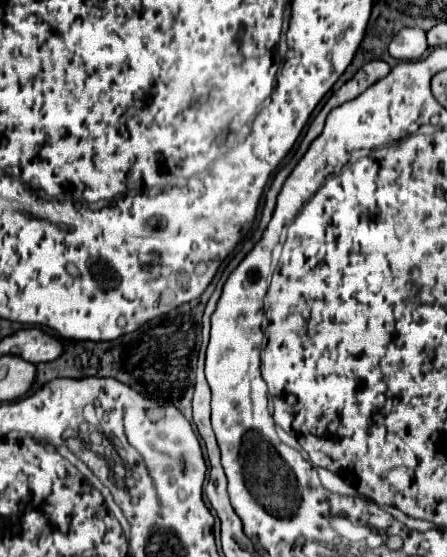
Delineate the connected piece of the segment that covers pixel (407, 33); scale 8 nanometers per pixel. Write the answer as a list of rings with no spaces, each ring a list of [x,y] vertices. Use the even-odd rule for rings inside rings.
[[[403,28],[389,44],[389,54],[397,60],[419,60],[425,50],[427,40],[421,28]]]

